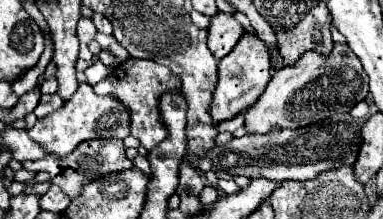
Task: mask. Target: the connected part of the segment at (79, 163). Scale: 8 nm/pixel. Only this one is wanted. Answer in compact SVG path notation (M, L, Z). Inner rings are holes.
M93 139L93 141L83 141L73 153L67 157L55 157L55 155L45 155L43 159L37 161L23 161L23 167L27 171L47 171L51 175L51 183L59 185L69 197L77 197L81 193L81 187L89 183L95 177L115 173L115 171L125 171L131 169L133 163L125 155L125 147L121 139Z

